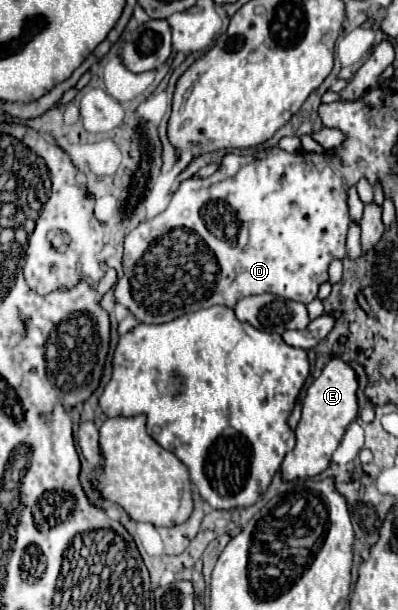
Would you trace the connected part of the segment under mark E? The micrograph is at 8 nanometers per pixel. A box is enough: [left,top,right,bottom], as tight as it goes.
[282,359,358,481]

